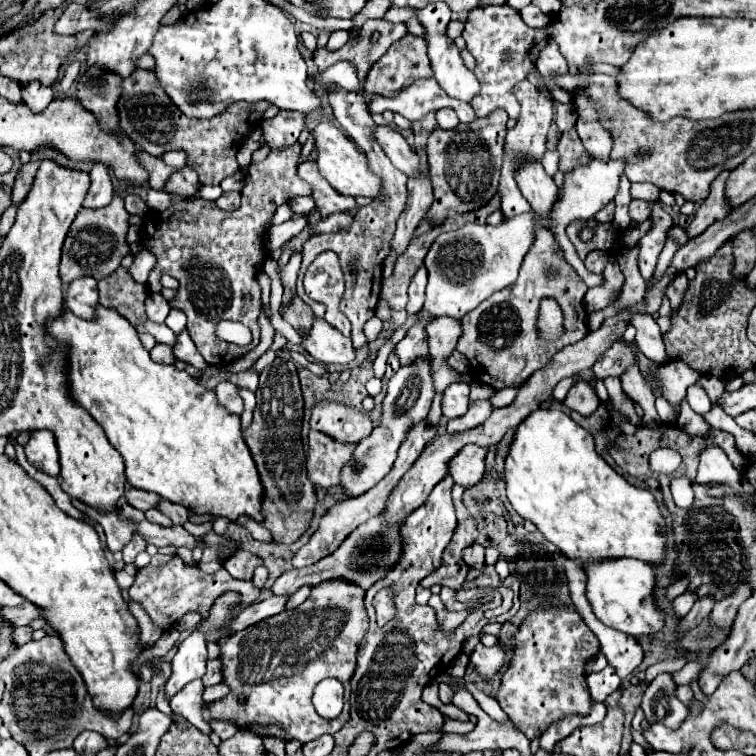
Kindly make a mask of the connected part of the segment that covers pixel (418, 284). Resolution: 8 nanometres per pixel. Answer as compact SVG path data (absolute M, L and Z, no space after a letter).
M420 266L418 268L418 272L414 274L414 278L412 278L412 284L410 284L410 290L408 290L408 294L410 294L410 302L408 302L408 306L406 306L406 312L408 312L408 316L412 316L412 314L416 314L416 312L420 312L422 310L422 306L424 306L424 290L426 290L426 268L424 266Z

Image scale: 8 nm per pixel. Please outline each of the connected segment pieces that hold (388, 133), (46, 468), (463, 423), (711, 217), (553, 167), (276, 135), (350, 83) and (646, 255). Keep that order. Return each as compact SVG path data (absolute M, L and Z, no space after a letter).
M378 126L376 140L400 172L404 172L406 176L418 176L418 154L408 146L406 138L396 128Z
M34 430L30 434L30 440L24 446L24 450L26 450L26 458L32 466L36 466L38 470L42 470L54 478L60 474L58 448L54 442L54 434L50 430Z
M476 400L470 402L470 410L468 414L464 414L464 418L456 418L452 422L448 422L448 432L456 434L456 432L464 432L464 430L472 430L480 424L486 422L486 418L492 414L492 404L490 400Z
M728 172L720 174L714 182L712 182L712 188L710 188L710 196L704 200L704 204L698 208L698 212L694 214L692 222L688 224L686 228L686 234L688 238L696 238L700 236L710 224L722 220L728 216L728 202L724 202L724 186L726 186L726 178L728 178Z
M546 150L546 154L542 156L541 164L546 168L546 174L554 176L558 172L558 162L560 162L560 156L556 150Z
M280 110L272 120L262 122L264 140L270 144L270 148L284 148L284 146L294 144L304 128L306 116L308 114L304 112Z
M338 62L336 66L328 68L328 74L322 74L322 84L330 84L330 82L336 82L346 90L360 90L360 94L364 96L360 80L356 78L356 72L348 62Z
M654 202L652 220L654 220L652 230L640 240L638 266L640 266L640 272L642 272L644 280L650 280L650 278L652 278L652 274L654 274L654 270L656 270L658 256L660 256L664 244L666 244L666 238L668 238L668 228L674 224L672 218L660 208L658 202Z

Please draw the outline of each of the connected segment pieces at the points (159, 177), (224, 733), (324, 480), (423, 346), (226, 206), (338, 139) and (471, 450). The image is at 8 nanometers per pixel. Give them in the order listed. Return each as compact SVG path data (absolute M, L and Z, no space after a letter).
M146 152L140 154L140 162L144 162L144 168L150 174L150 188L152 190L164 190L164 184L168 182L168 178L172 176L174 168L170 168L168 164L164 164L160 158L154 158Z
M212 720L208 724L210 724L212 732L220 736L220 740L226 740L226 738L230 738L232 734L236 734L240 730L234 722L226 722L226 720Z
M310 432L306 458L306 472L310 482L324 490L342 486L340 470L350 462L354 448L356 444L338 442L322 432Z
M422 312L418 322L408 330L408 334L404 336L404 340L400 340L394 348L394 352L400 358L400 364L404 362L412 362L412 358L420 356L420 354L428 354L428 336L426 336L426 324L432 322L434 316L428 312Z
M224 192L218 200L216 206L222 210L236 210L240 206L240 194L238 192Z
M320 122L314 132L316 132L316 148L318 148L318 160L316 160L318 168L324 174L324 178L336 190L340 190L340 194L364 196L364 198L372 198L372 200L380 200L384 196L382 180L370 172L366 154L360 148L356 148L356 144L344 134L344 130L334 126L332 122Z
M466 446L460 454L456 454L448 468L452 478L456 478L456 484L464 488L478 484L484 476L484 458L486 450L480 446Z

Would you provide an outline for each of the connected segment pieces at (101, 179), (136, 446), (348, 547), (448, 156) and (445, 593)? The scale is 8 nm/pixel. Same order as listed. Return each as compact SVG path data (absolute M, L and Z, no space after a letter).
M94 166L90 170L90 190L82 202L84 208L102 208L112 200L112 176L106 166Z
M98 306L98 318L92 322L84 322L70 310L64 310L60 318L46 324L46 330L58 342L68 344L68 380L72 398L78 406L92 414L92 418L104 428L110 444L122 454L126 462L126 478L134 488L154 492L164 500L186 506L196 514L212 514L216 518L228 518L230 522L236 522L240 516L252 518L254 522L264 520L264 486L242 438L240 416L222 408L214 390L202 386L184 370L156 364L138 340L136 328L114 310Z
M376 516L366 520L364 524L360 524L342 544L336 552L328 554L328 558L322 558L320 562L308 566L308 568L300 568L300 570L290 570L286 574L282 574L274 586L272 592L280 594L280 596L290 596L294 594L298 588L302 586L316 586L320 582L326 580L346 580L350 584L360 586L362 590L368 590L374 582L382 580L386 576L388 570L392 570L402 556L402 538L400 538L400 528L404 526L404 520L398 524L390 524L386 518Z
M494 110L486 118L476 118L468 124L460 122L452 130L438 128L430 134L426 154L434 186L434 202L428 210L426 220L440 224L440 220L446 220L454 214L478 210L480 206L484 206L484 202L490 202L490 198L498 192L500 168L504 160L506 120L508 114L504 110Z
M442 588L442 602L446 604L446 608L450 608L450 610L462 610L464 604L458 604L458 602L454 600L454 596L456 596L456 590L452 590L452 588Z

